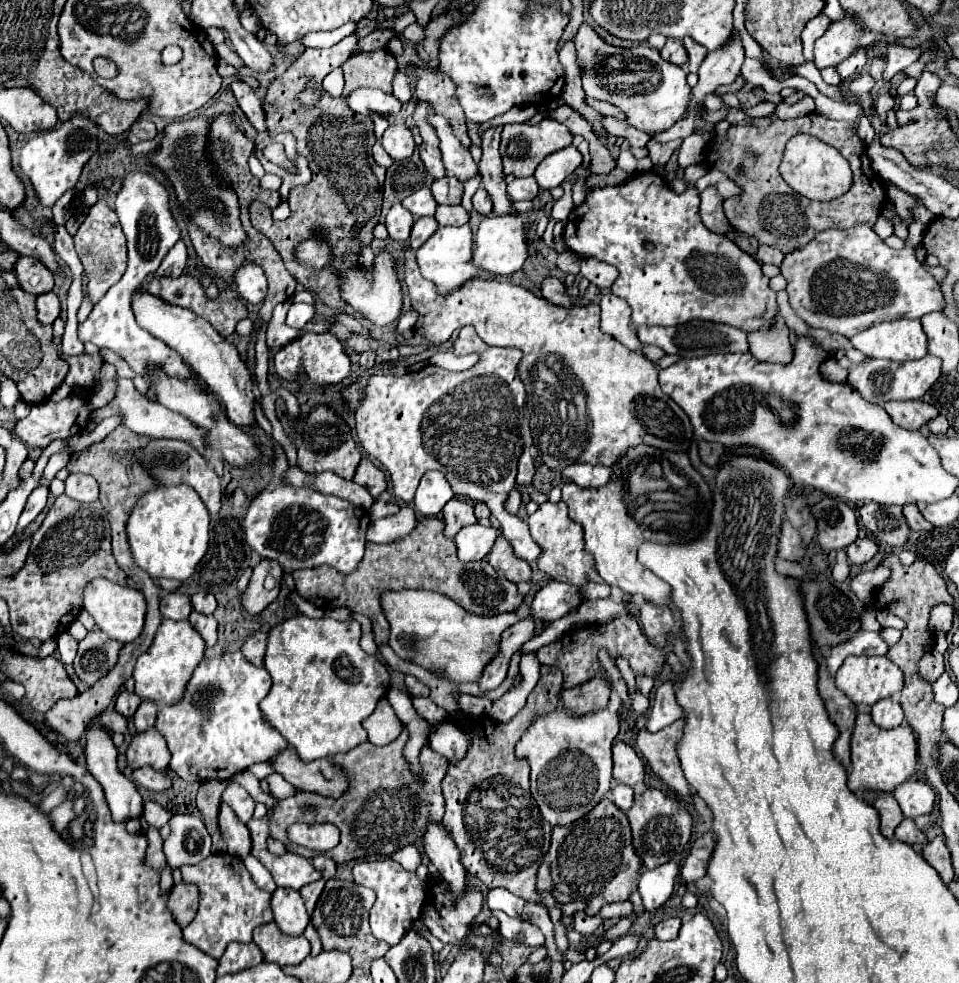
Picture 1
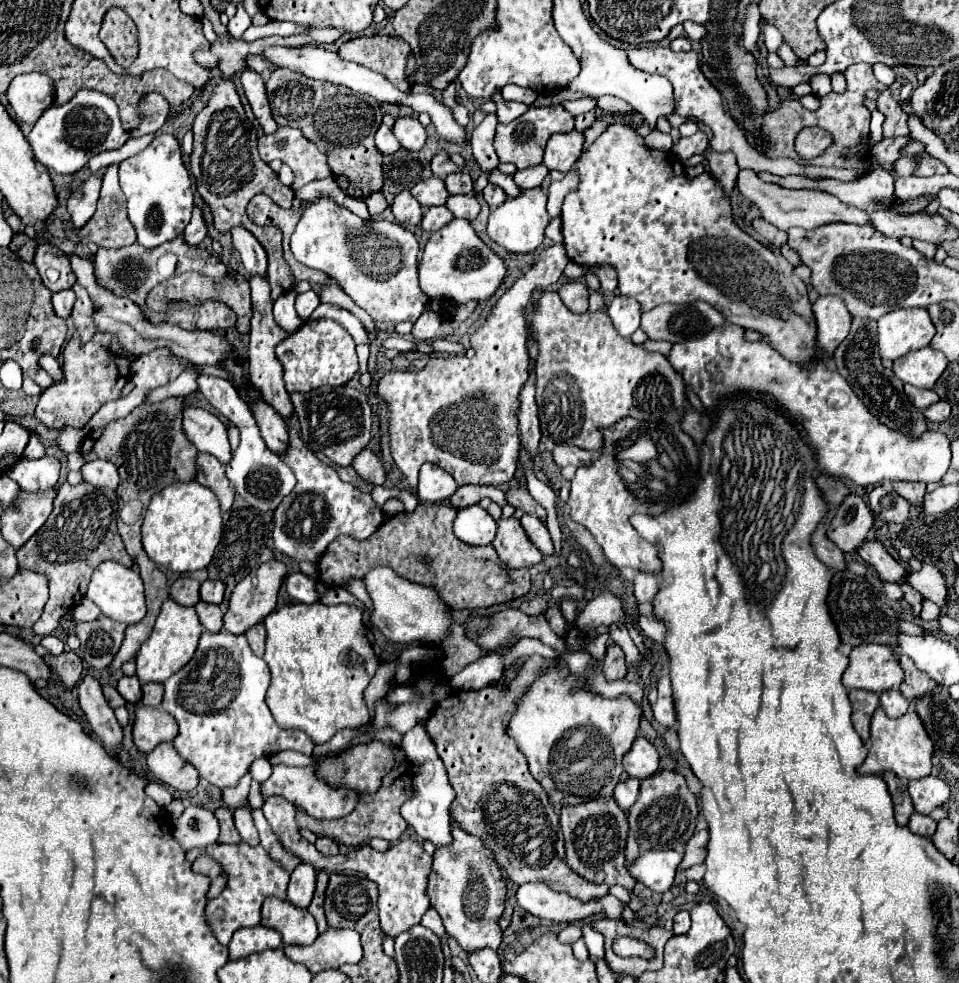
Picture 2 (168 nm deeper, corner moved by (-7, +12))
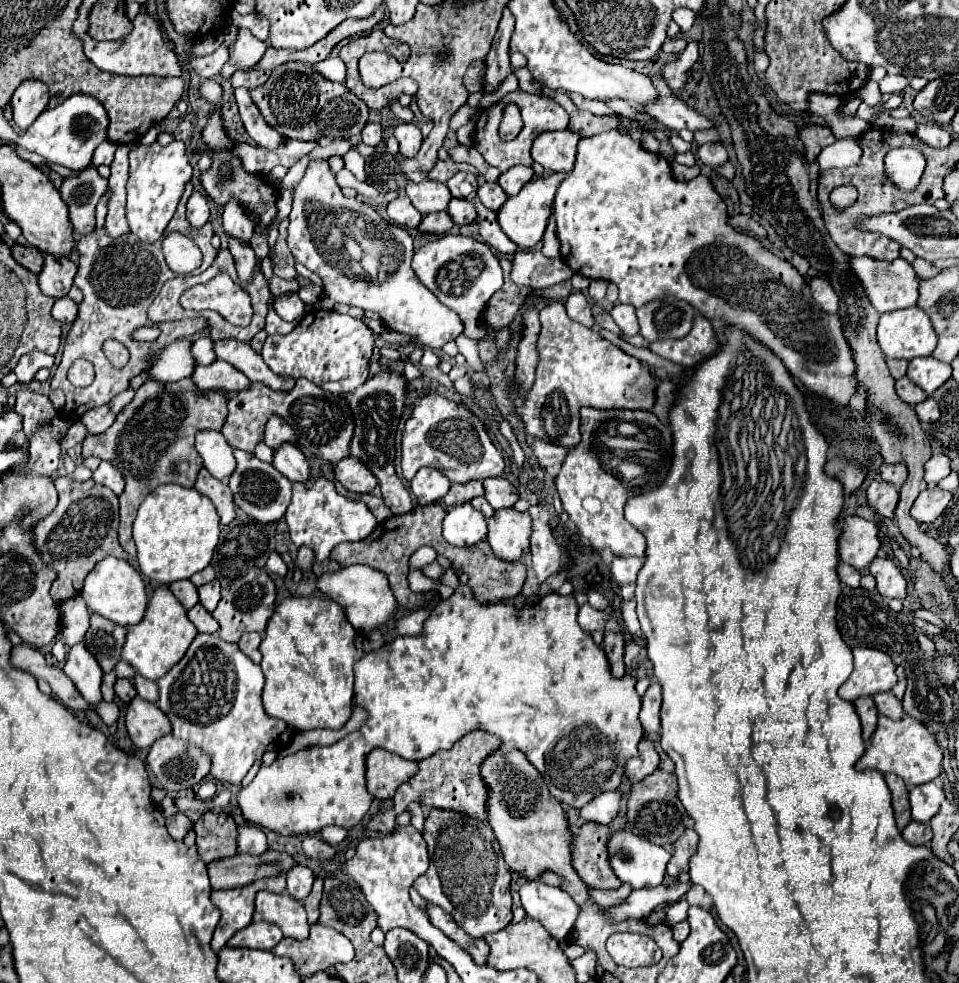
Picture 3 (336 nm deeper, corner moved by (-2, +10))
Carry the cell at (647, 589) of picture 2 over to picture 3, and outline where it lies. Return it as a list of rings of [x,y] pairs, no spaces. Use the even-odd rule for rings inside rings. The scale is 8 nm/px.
[[[613,557],[611,575],[619,585],[635,583],[641,565],[643,565],[643,559],[639,557]]]

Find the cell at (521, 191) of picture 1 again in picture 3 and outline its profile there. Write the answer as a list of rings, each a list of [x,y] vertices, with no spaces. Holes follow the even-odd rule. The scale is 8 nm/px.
[[[517,165],[517,167],[511,167],[509,171],[501,173],[501,177],[499,177],[497,183],[501,185],[501,189],[503,189],[507,195],[517,195],[517,193],[523,189],[523,185],[533,179],[533,175],[535,175],[533,167]]]

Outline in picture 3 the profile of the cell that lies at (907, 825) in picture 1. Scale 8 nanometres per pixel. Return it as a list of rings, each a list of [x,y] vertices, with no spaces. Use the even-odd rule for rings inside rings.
[[[911,821],[903,829],[903,839],[907,843],[911,843],[911,845],[929,845],[929,841],[933,839],[933,833],[931,833],[931,827],[929,825]]]

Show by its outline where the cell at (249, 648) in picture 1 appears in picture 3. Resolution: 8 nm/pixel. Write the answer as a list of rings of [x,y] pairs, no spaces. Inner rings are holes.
[[[245,633],[245,635],[239,639],[239,649],[241,649],[243,653],[247,653],[251,661],[261,663],[259,643],[261,643],[261,635],[259,635],[259,633]]]

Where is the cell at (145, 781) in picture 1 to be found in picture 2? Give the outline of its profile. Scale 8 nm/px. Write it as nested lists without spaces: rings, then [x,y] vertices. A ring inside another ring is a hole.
[[[172,741],[160,743],[152,753],[148,753],[148,769],[164,785],[170,785],[180,793],[192,791],[198,785],[200,777],[198,769],[178,755]]]

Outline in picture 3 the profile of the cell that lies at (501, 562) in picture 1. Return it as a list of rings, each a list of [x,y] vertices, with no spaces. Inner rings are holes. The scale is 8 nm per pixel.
[[[499,509],[487,521],[487,541],[493,555],[503,561],[521,561],[529,553],[531,517],[515,509]]]

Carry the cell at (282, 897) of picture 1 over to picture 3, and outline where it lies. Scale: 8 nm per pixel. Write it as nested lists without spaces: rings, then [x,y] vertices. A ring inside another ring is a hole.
[[[295,865],[287,873],[287,893],[297,901],[303,901],[313,885],[313,871],[305,865]]]

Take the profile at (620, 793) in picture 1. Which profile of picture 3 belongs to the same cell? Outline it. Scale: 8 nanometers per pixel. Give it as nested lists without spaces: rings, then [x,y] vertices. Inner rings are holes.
[[[607,791],[597,795],[593,801],[589,801],[581,811],[579,817],[583,821],[595,821],[595,823],[603,823],[609,825],[617,813],[619,813],[619,801],[621,801],[621,791]]]

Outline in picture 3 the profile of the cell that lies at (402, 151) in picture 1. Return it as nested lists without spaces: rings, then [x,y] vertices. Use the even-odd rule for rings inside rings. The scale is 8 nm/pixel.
[[[413,123],[397,125],[395,137],[399,141],[399,153],[401,155],[407,155],[407,157],[415,157],[417,155],[419,147],[421,147],[421,141],[423,141],[421,131],[419,131],[417,125],[413,125]]]

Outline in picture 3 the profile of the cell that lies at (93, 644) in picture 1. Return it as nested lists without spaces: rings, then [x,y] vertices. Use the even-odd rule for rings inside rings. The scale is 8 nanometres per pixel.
[[[91,613],[91,625],[85,633],[85,643],[87,643],[87,649],[99,661],[103,673],[109,673],[121,659],[125,633],[127,633],[125,627],[113,621],[107,621],[97,613]]]

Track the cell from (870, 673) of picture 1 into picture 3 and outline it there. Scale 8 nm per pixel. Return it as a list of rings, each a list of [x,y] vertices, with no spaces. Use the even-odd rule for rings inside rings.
[[[855,647],[855,669],[849,679],[839,687],[839,695],[845,701],[855,701],[865,695],[875,695],[879,691],[891,691],[897,683],[895,663],[887,653],[869,647]]]

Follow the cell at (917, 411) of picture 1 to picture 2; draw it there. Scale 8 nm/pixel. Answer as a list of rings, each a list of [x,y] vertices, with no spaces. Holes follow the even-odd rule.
[[[904,385],[904,391],[906,391],[908,399],[912,401],[912,405],[916,405],[922,411],[928,405],[932,405],[932,403],[936,403],[940,399],[932,389],[920,389],[920,387],[912,387],[912,385]]]

